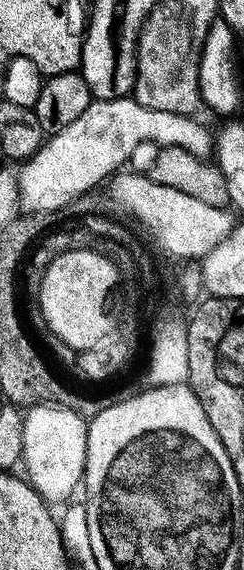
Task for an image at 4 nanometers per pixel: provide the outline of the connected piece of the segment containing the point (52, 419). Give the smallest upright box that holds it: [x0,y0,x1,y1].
[22,404,88,504]

